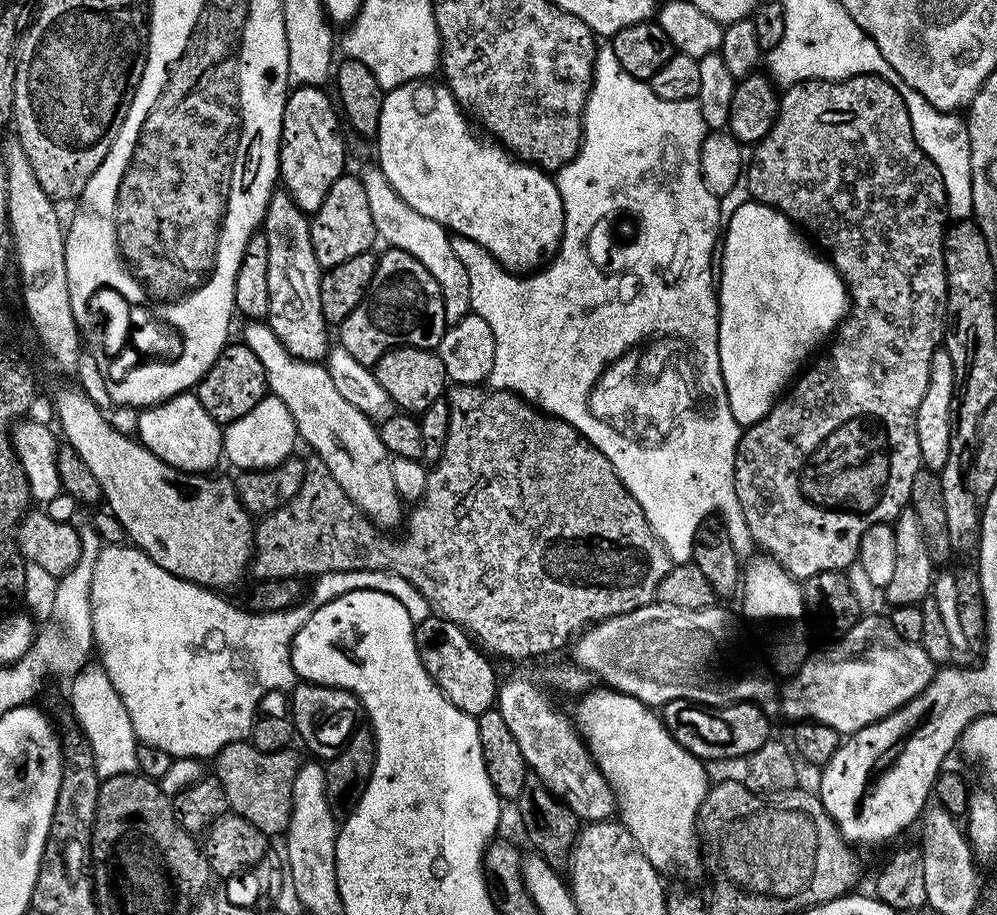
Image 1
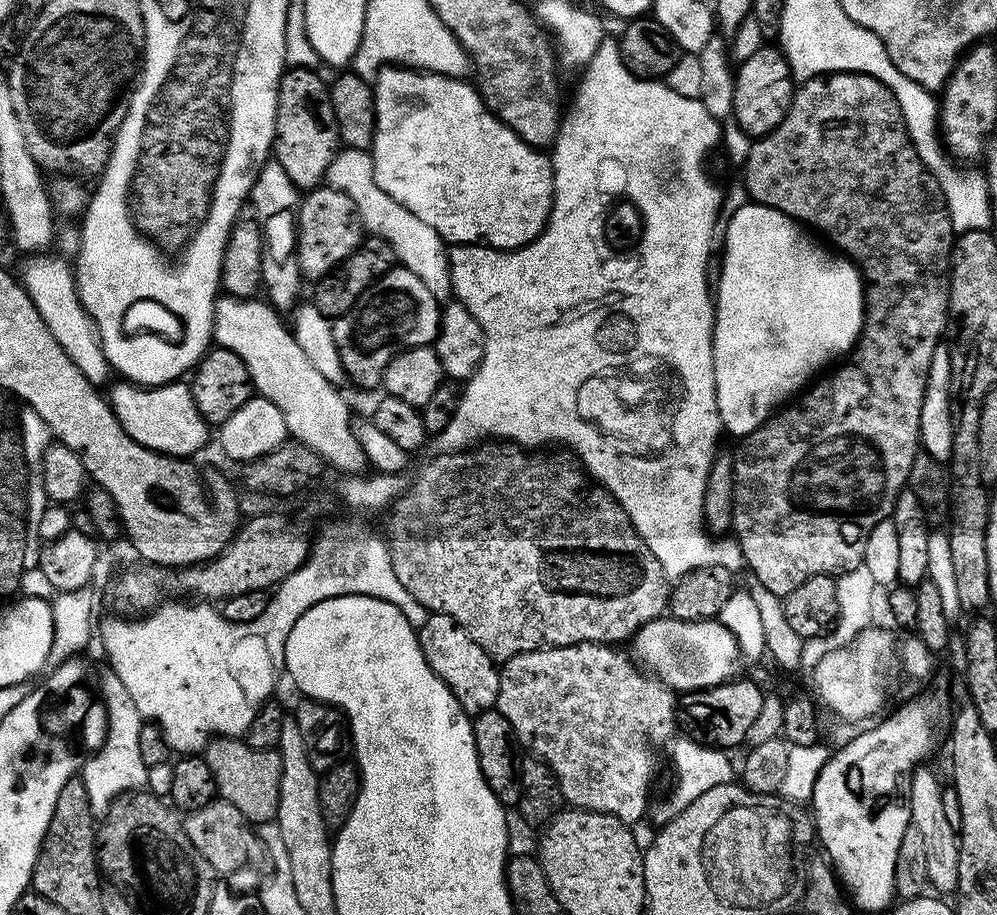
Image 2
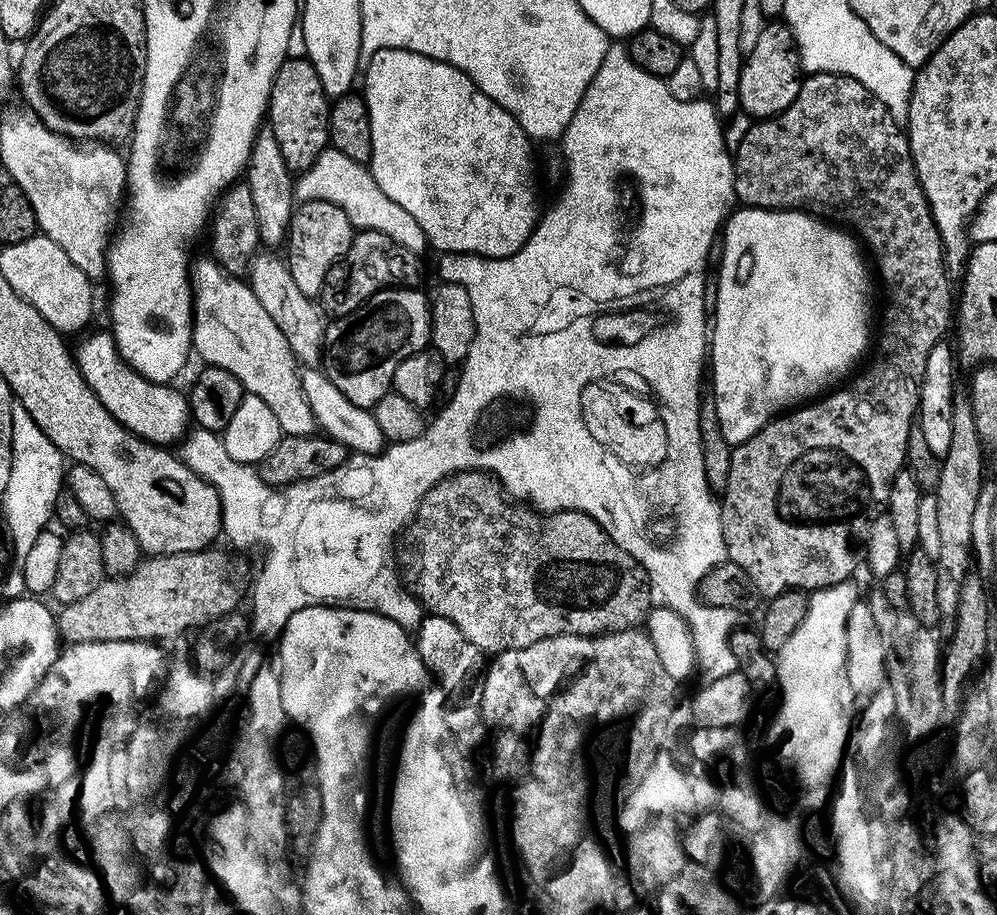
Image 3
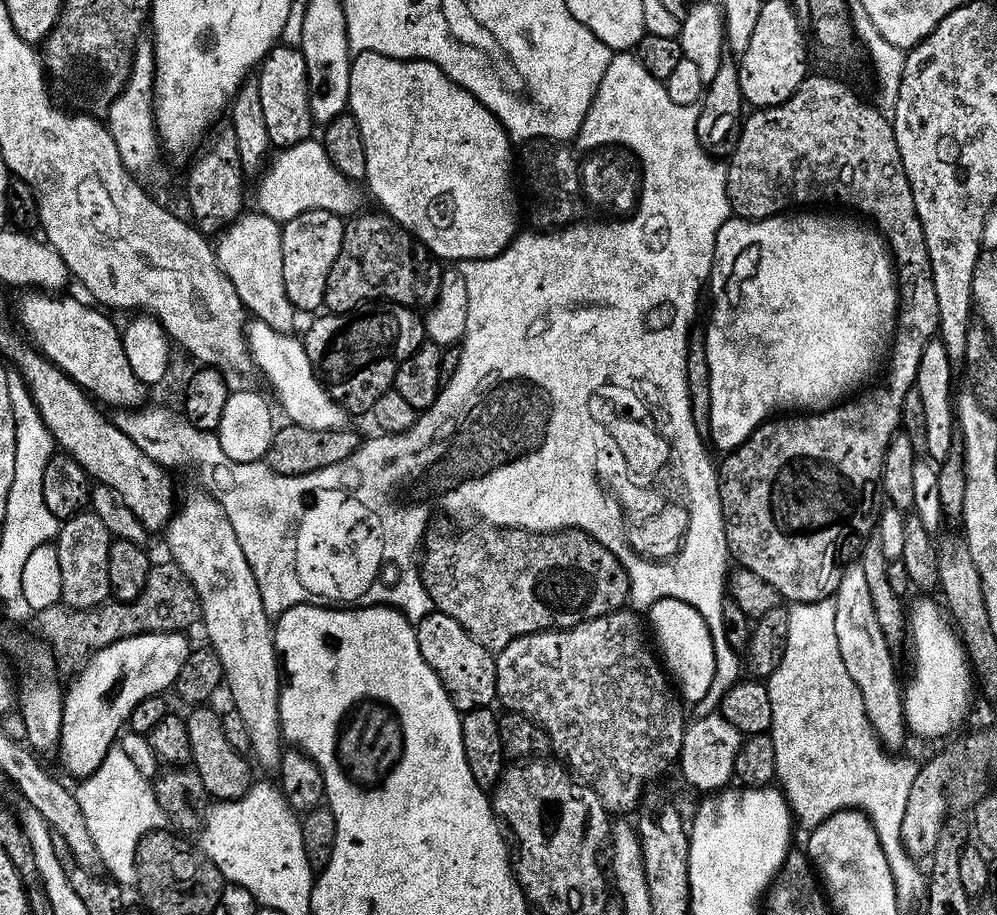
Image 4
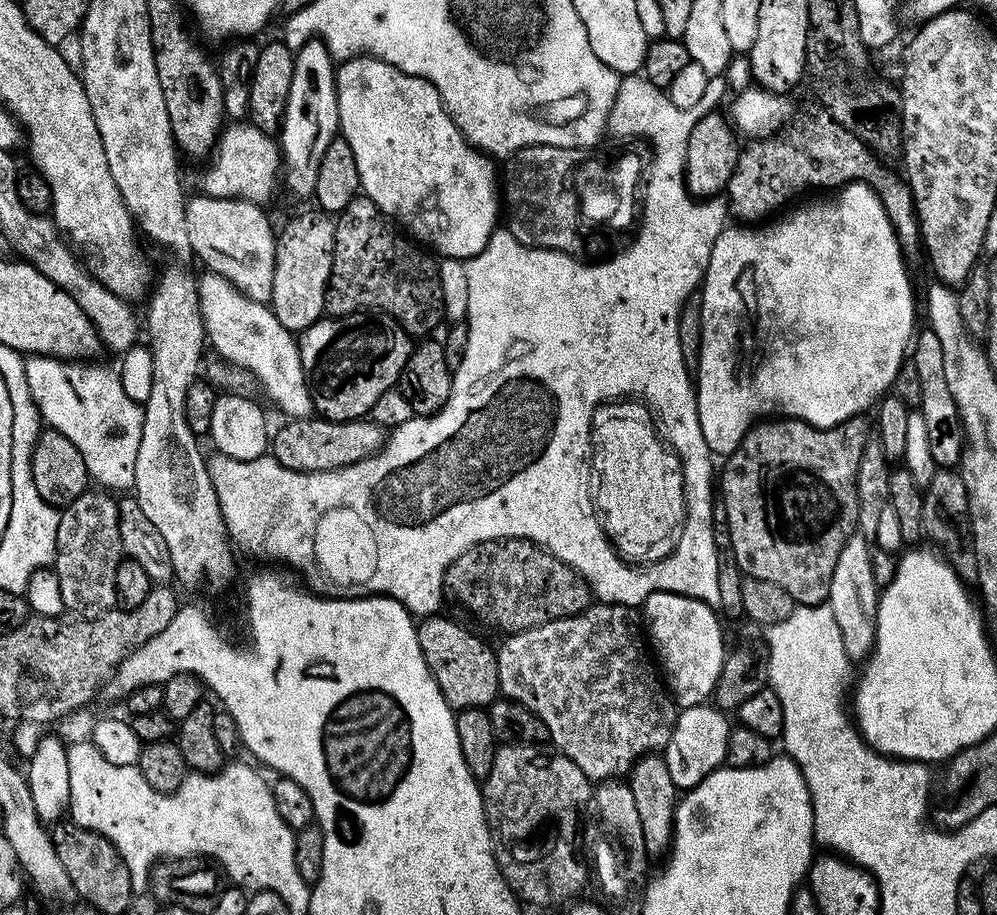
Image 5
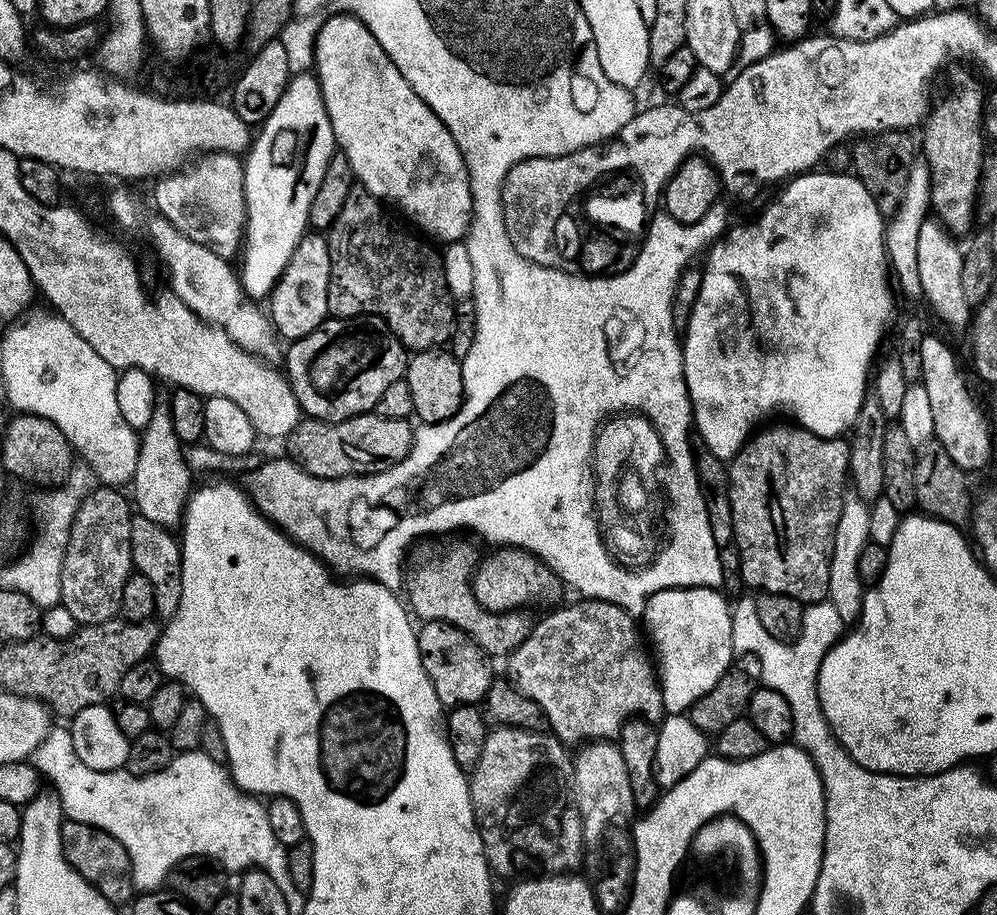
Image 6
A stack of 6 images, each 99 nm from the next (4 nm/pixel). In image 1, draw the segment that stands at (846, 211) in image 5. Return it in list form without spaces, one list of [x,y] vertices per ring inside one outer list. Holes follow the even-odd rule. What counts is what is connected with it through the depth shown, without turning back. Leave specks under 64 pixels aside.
[[[749,202],[742,206],[738,206],[738,210],[734,210],[734,214],[727,217],[726,220],[726,231],[722,236],[724,261],[722,261],[721,264],[719,261],[718,264],[718,299],[720,301],[718,354],[722,362],[722,378],[726,382],[726,398],[728,399],[726,408],[727,411],[734,414],[734,418],[741,426],[756,424],[769,410],[771,410],[772,405],[780,399],[782,393],[785,391],[790,378],[795,377],[797,373],[801,371],[802,365],[800,365],[800,363],[815,350],[816,343],[818,343],[819,340],[825,339],[824,341],[827,341],[829,337],[835,333],[840,321],[845,319],[846,316],[846,309],[850,303],[850,297],[844,287],[844,281],[841,280],[835,268],[828,263],[823,255],[817,254],[817,256],[815,256],[815,254],[808,249],[808,244],[803,238],[805,239],[794,227],[791,220],[787,220],[783,214],[765,204]]]

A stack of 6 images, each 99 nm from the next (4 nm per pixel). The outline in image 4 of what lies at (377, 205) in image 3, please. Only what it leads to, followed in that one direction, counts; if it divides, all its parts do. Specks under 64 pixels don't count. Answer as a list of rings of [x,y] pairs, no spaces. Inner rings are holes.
[[[316,138],[279,149],[267,161],[260,178],[260,185],[256,188],[255,207],[277,222],[295,218],[306,210],[330,210],[338,217],[347,218],[355,216],[365,207],[365,193],[361,185],[339,172],[330,162],[323,143]]]

